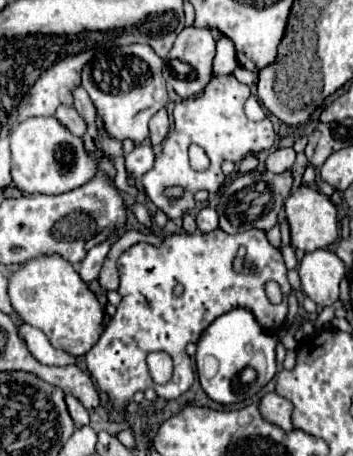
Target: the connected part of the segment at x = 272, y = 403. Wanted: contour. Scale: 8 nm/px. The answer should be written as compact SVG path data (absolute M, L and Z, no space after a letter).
M269 392L265 394L261 400L259 400L259 412L263 416L263 420L267 420L269 424L275 424L279 428L283 428L285 432L293 430L293 424L291 424L291 402L281 398L279 394L275 392Z

